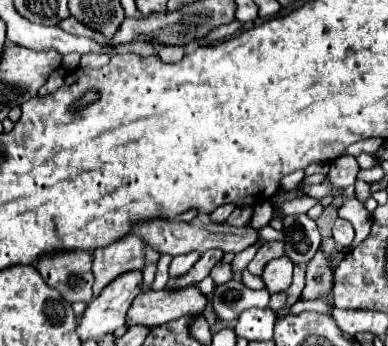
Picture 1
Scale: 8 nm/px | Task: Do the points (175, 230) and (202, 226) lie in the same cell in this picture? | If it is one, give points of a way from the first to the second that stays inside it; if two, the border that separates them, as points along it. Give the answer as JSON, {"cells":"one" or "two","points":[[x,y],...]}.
{"cells":"one","points":[[188,231]]}

